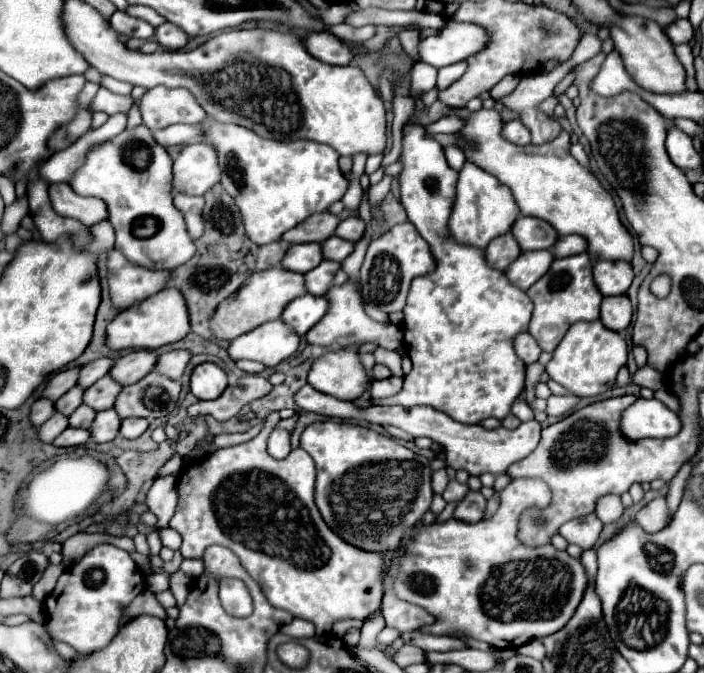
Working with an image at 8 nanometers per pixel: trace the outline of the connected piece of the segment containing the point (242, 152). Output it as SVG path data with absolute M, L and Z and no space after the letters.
M206 121L202 129L202 141L218 151L218 163L222 167L220 185L236 201L246 235L258 245L278 241L282 233L310 215L326 211L346 193L348 181L338 169L338 153L330 145L262 139L246 127L218 121Z

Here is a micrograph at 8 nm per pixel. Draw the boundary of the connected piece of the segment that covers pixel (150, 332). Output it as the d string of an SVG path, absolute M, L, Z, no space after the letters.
M162 289L158 291L158 295L152 295L150 299L144 299L142 303L116 313L116 317L106 327L106 345L114 351L156 349L184 339L188 331L188 311L182 293L178 289Z

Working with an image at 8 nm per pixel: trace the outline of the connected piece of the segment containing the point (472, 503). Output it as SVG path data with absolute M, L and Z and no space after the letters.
M468 491L466 499L462 499L454 511L454 517L460 521L468 521L468 523L476 523L482 519L486 507L486 499L480 491Z

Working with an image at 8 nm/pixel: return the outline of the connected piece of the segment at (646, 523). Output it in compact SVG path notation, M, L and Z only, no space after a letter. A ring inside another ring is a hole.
M658 497L658 499L650 501L635 517L636 522L647 533L656 533L656 531L664 529L666 519L668 519L668 507L666 507L666 499L664 497Z

